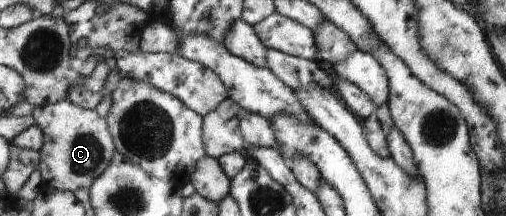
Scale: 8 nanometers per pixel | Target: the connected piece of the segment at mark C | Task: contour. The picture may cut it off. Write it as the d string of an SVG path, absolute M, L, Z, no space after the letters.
M69 100L34 108L32 116L41 131L44 132L44 145L38 151L40 162L37 168L41 172L45 189L69 190L72 192L83 188L89 190L97 177L107 169L113 154L116 152L106 119L99 117L95 110L82 108Z

